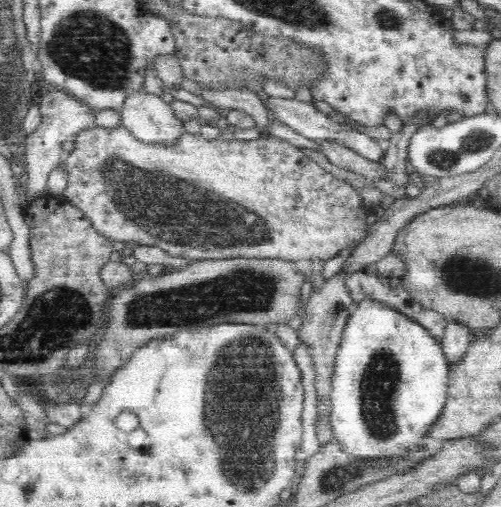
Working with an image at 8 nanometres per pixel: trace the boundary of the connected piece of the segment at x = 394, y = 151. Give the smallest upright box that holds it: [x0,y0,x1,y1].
[380,120,421,187]

